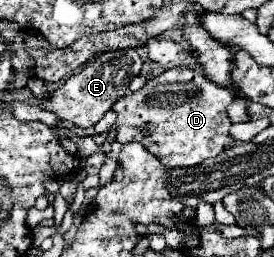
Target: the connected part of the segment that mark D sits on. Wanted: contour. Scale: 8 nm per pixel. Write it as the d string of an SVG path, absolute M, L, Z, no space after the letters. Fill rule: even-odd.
M166 70L164 74L150 78L138 92L122 96L114 102L112 110L118 114L116 140L120 144L140 142L166 168L196 166L206 158L220 154L222 148L234 142L226 134L232 124L226 116L226 106L234 98L232 94L232 90L216 86L196 70ZM144 124L150 124L150 136L142 134Z

